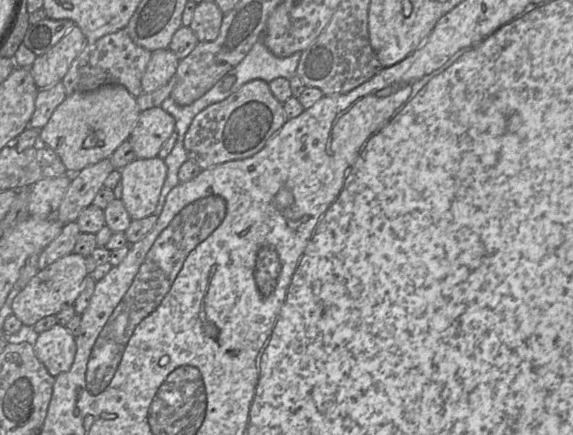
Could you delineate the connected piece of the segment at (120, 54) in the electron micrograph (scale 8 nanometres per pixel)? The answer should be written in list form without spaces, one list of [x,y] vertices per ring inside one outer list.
[[[119,30],[101,37],[94,43],[87,43],[61,81],[66,95],[92,91],[104,85],[122,85],[137,98],[143,93],[141,80],[151,54],[134,43],[126,30]]]

